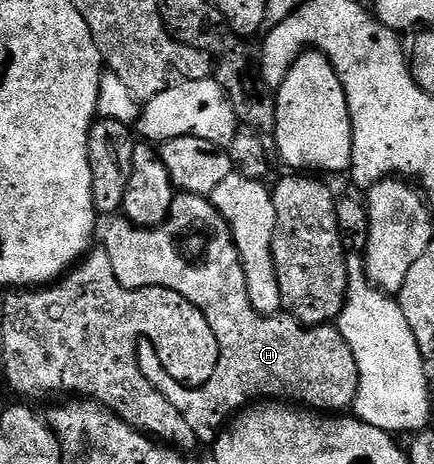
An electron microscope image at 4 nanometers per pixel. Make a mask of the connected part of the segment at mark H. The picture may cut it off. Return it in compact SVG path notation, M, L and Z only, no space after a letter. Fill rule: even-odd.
M183 192L177 193L176 198L172 201L172 212L170 220L165 222L164 225L155 228L137 228L131 224L123 224L124 226L108 226L104 230L104 242L102 248L110 256L110 264L114 264L114 276L118 280L118 284L122 284L131 290L143 290L145 292L151 291L151 286L157 286L160 290L173 290L180 298L185 298L187 305L191 309L200 309L202 314L206 316L206 320L215 326L215 334L218 335L218 343L221 344L221 360L217 371L214 376L210 376L209 382L197 390L188 390L177 381L173 381L170 375L166 373L166 368L162 368L162 363L159 362L156 350L150 344L141 345L140 348L140 367L146 377L155 384L158 392L162 392L162 396L166 396L166 400L170 400L170 404L174 404L174 408L178 408L178 412L182 412L182 416L186 420L186 424L190 424L190 428L194 428L197 439L201 443L208 442L207 444L215 443L218 431L235 415L237 412L245 409L249 404L255 403L257 400L283 400L288 404L299 404L304 408L311 408L317 412L344 412L353 405L356 398L356 393L359 390L359 370L358 364L355 363L353 352L350 350L350 344L343 339L340 332L335 325L329 324L327 326L304 326L297 318L285 316L283 313L273 314L260 314L254 308L254 304L248 295L248 285L246 284L246 272L244 265L240 259L240 254L236 250L236 244L232 241L231 237L224 236L220 238L220 233L225 233L226 223L220 217L220 213L216 211L216 207L212 205L207 197L199 194L186 194ZM180 230L208 230L208 251L204 254L204 259L201 260L200 266L195 266L186 255L180 251L180 242L176 237L179 236Z

